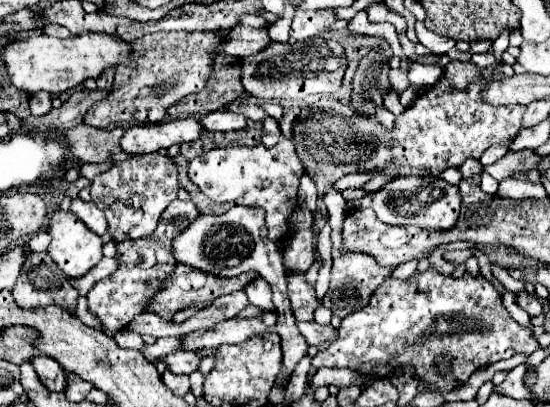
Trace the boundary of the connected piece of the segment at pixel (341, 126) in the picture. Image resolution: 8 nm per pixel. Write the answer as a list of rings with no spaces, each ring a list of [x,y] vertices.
[[[442,76],[432,88],[428,88],[424,94],[418,94],[414,102],[396,116],[396,122],[392,128],[384,128],[376,118],[366,118],[362,114],[356,114],[356,110],[334,96],[326,96],[310,106],[304,106],[300,114],[294,120],[294,134],[292,142],[296,146],[296,154],[300,156],[304,164],[304,172],[314,180],[318,190],[317,208],[326,216],[326,225],[318,234],[317,251],[320,254],[323,265],[318,272],[318,280],[315,292],[318,300],[322,302],[323,297],[329,289],[330,272],[332,266],[332,241],[331,227],[328,224],[328,210],[324,204],[324,194],[332,188],[336,180],[340,180],[346,174],[352,172],[382,172],[390,178],[394,176],[440,176],[446,168],[458,168],[464,164],[466,158],[480,158],[490,146],[508,142],[518,134],[522,128],[522,116],[526,112],[526,106],[492,106],[482,100],[480,92],[484,88],[484,82],[472,82],[466,90],[456,90],[450,86],[450,82]]]

